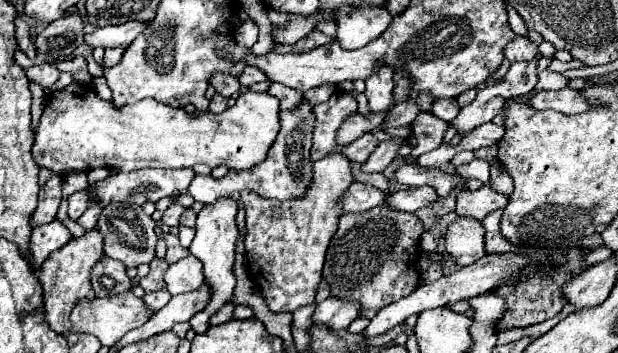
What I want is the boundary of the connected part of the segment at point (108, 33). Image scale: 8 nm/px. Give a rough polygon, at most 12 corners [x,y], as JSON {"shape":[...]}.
{"shape":[[146,23],[102,27],[84,35],[84,43],[102,49],[126,47]]}

